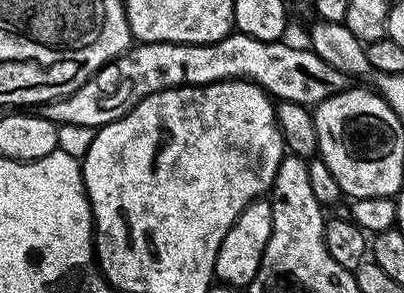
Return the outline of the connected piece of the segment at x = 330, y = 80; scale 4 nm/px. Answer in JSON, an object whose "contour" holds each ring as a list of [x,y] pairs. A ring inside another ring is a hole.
{"contour":[[[236,30],[214,44],[137,42],[117,59],[104,64],[70,96],[40,105],[39,114],[58,126],[74,124],[77,128],[96,130],[123,118],[151,94],[182,85],[214,84],[220,80],[250,80],[278,101],[306,106],[319,105],[327,98],[345,91],[347,77],[335,70],[331,62],[323,62],[323,58],[316,56],[308,47],[292,48],[285,43],[281,40],[263,42]]]}

